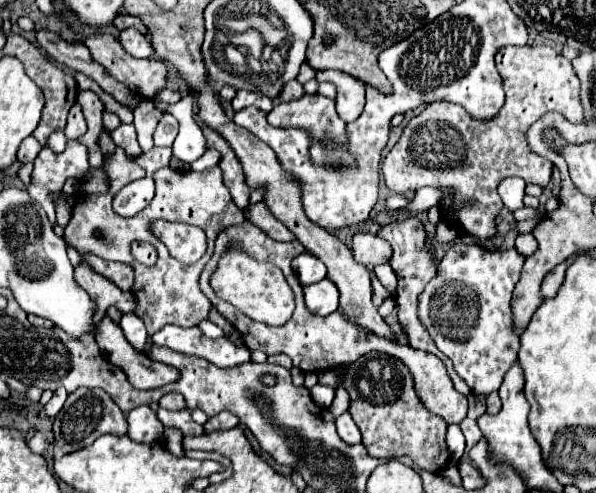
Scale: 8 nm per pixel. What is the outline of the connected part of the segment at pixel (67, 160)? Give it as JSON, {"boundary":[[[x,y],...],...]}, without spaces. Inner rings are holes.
{"boundary":[[[69,139],[65,151],[61,153],[53,153],[43,147],[33,165],[33,185],[27,191],[37,203],[41,203],[51,225],[55,225],[55,205],[51,201],[51,193],[61,193],[61,185],[67,175],[83,177],[87,173],[89,149],[79,139]]]}

